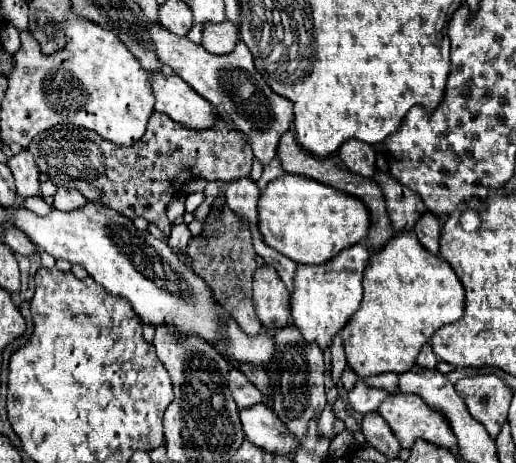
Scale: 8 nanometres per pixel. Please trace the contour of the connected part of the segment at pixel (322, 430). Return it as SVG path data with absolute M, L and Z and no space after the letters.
M327 403L325 409L321 411L319 419L317 419L317 429L319 429L319 435L325 437L325 439L333 439L335 433L333 433L333 427L335 427L335 421L337 421L337 415L333 411L333 407Z

